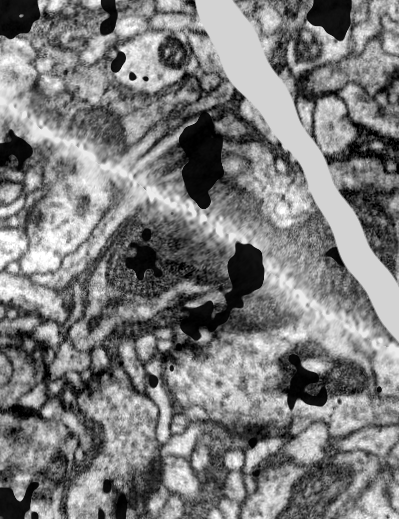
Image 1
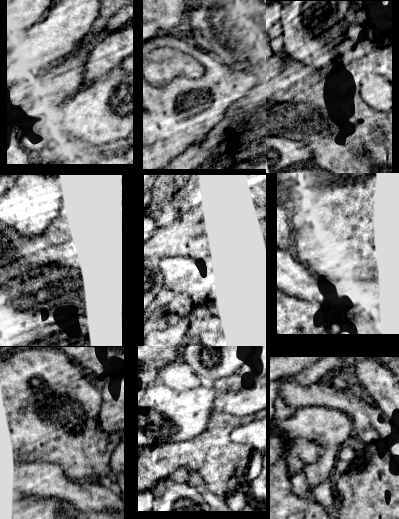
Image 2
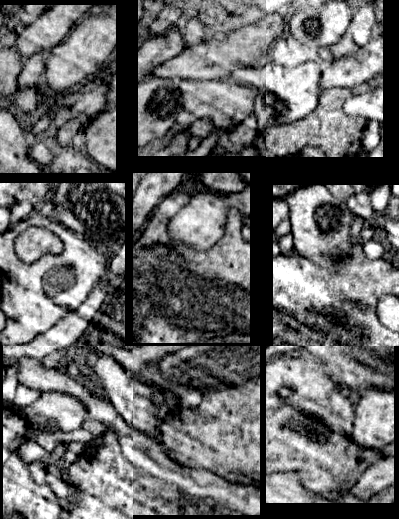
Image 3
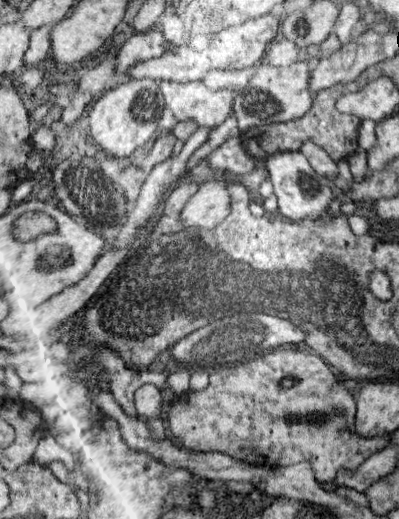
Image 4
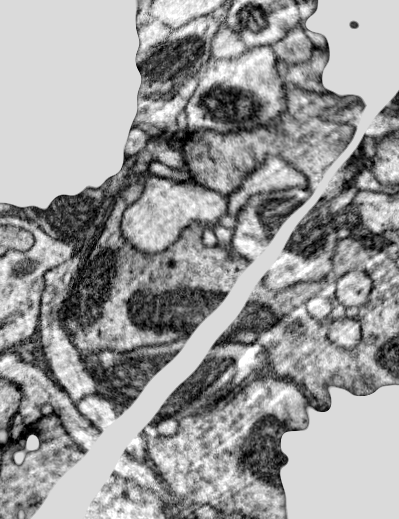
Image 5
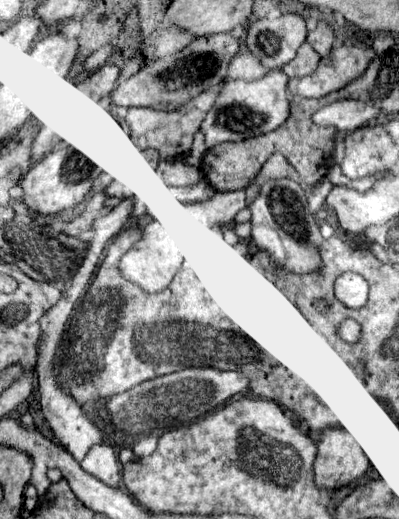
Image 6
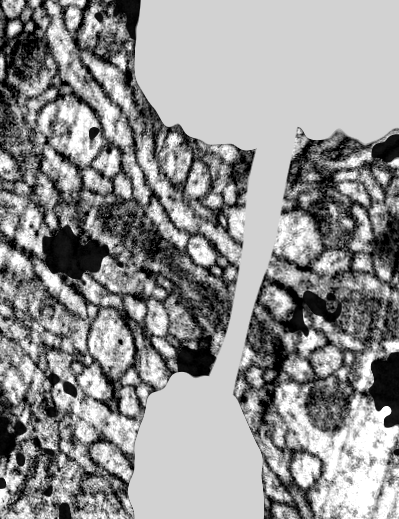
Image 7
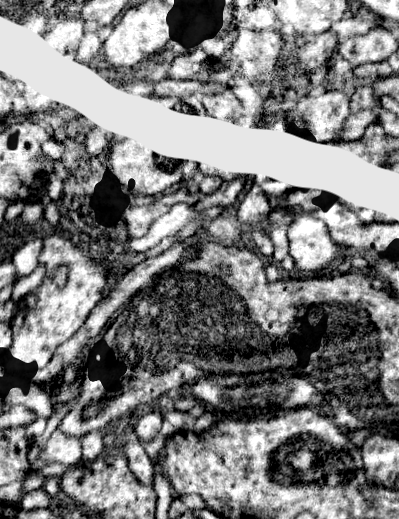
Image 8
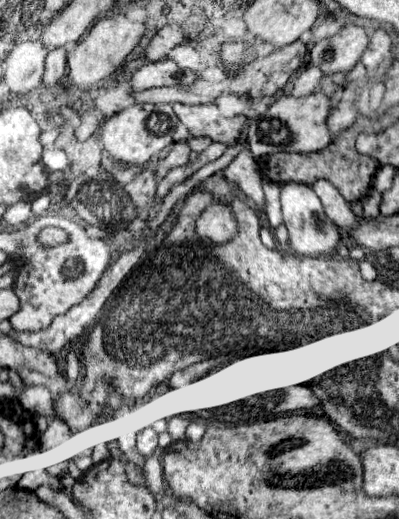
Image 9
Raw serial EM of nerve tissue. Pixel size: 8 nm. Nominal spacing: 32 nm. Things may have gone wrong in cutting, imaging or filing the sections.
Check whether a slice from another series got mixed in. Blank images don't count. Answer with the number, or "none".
7

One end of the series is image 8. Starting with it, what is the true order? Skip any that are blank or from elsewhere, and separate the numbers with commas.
8, 1, 9, 4, 3, 2, 6, 5

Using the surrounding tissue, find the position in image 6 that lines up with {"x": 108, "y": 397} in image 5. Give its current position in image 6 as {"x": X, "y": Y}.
{"x": 108, "y": 444}

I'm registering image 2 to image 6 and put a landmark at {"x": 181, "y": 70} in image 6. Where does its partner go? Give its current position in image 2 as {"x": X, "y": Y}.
{"x": 260, "y": 203}

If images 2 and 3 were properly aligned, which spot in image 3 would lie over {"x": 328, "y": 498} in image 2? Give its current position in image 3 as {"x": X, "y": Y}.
{"x": 59, "y": 487}

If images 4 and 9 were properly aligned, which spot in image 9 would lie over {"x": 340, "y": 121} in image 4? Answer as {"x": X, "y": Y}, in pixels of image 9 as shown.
{"x": 359, "y": 164}

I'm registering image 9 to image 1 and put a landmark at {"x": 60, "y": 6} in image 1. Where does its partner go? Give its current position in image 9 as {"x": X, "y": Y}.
{"x": 56, "y": 76}

